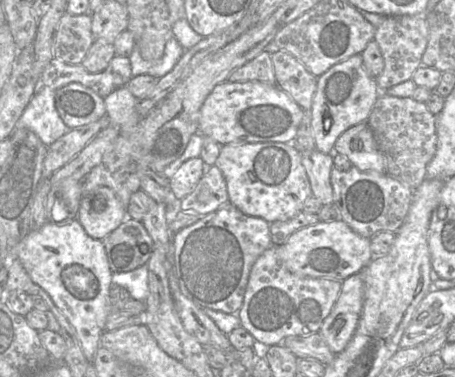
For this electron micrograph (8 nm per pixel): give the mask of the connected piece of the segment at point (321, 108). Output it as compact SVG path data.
M361 54L335 64L317 77L317 89L310 111L316 149L333 155L337 139L350 127L367 122L380 95L376 78L366 71Z

